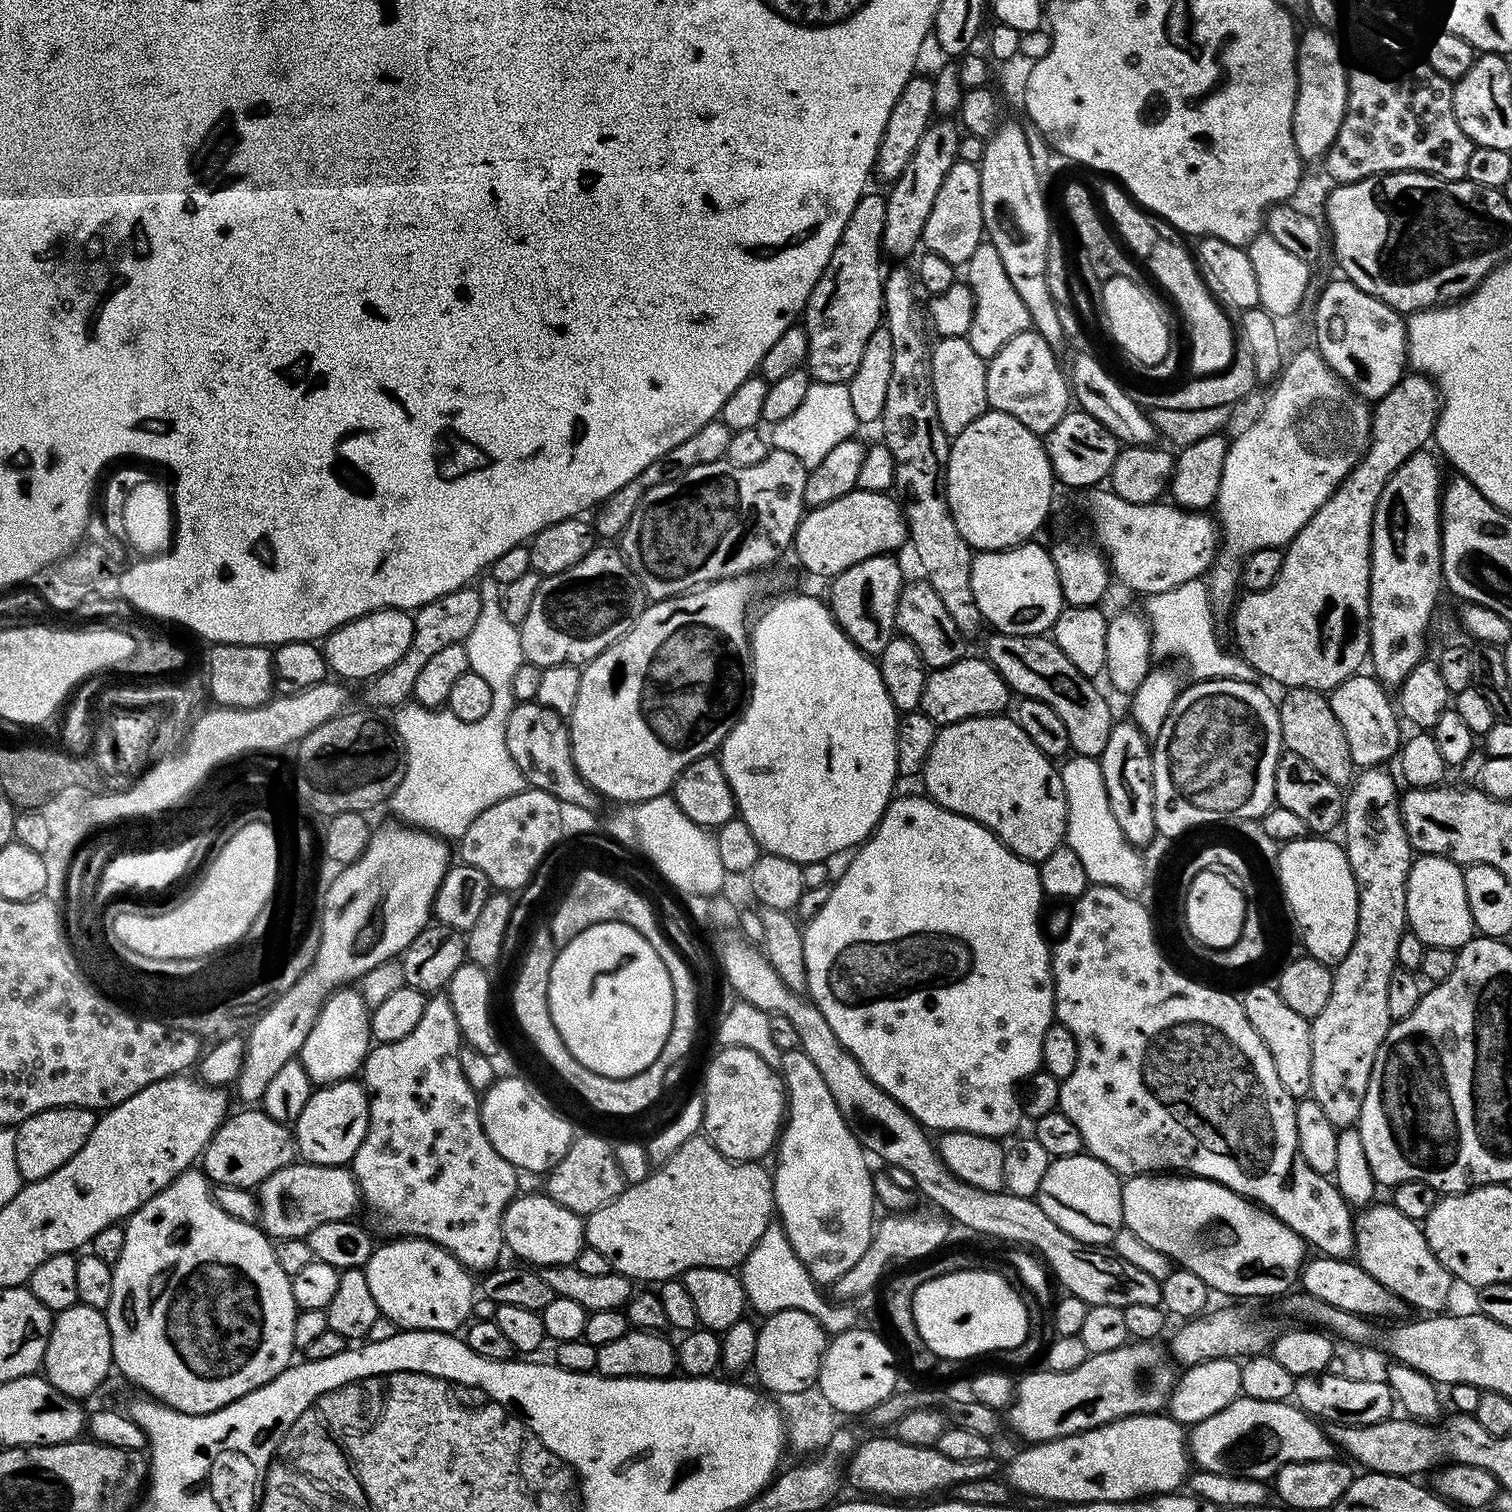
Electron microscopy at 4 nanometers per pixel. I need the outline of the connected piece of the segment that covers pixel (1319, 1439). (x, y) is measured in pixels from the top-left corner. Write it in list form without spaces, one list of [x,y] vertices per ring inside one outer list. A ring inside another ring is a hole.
[[[1241,1395],[1239,1400],[1230,1402],[1230,1406],[1226,1406],[1226,1410],[1218,1410],[1218,1414],[1210,1414],[1210,1418],[1191,1425],[1187,1442],[1191,1463],[1197,1469],[1214,1474],[1245,1476],[1263,1481],[1275,1477],[1276,1471],[1287,1464],[1307,1460],[1310,1462],[1331,1460],[1338,1452],[1327,1431],[1308,1413],[1297,1408],[1295,1403],[1258,1402],[1245,1395]]]

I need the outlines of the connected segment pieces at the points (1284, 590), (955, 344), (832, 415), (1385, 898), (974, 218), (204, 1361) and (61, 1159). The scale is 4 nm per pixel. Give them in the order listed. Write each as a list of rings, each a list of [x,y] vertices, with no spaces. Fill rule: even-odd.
[[[1405,374],[1394,386],[1394,390],[1390,390],[1390,394],[1386,394],[1380,400],[1375,401],[1372,408],[1372,438],[1368,449],[1364,451],[1364,457],[1357,462],[1354,470],[1350,470],[1347,478],[1336,487],[1334,494],[1330,494],[1330,498],[1326,498],[1326,502],[1322,502],[1322,506],[1310,517],[1306,526],[1302,526],[1302,530],[1298,530],[1296,537],[1286,545],[1282,570],[1278,574],[1278,578],[1274,578],[1274,586],[1266,586],[1266,590],[1258,590],[1257,592],[1244,592],[1231,609],[1232,636],[1236,639],[1237,648],[1235,651],[1241,660],[1245,660],[1255,670],[1257,676],[1274,678],[1274,682],[1282,682],[1285,689],[1313,688],[1319,692],[1327,693],[1329,690],[1337,688],[1342,682],[1346,682],[1350,677],[1357,675],[1363,669],[1360,668],[1363,664],[1365,667],[1366,661],[1369,659],[1370,566],[1372,565],[1372,523],[1374,522],[1376,503],[1378,498],[1382,498],[1382,490],[1386,490],[1386,482],[1390,482],[1390,474],[1394,474],[1394,470],[1398,470],[1398,466],[1402,466],[1402,462],[1406,462],[1406,458],[1410,458],[1414,453],[1421,451],[1427,445],[1424,444],[1427,440],[1429,443],[1435,437],[1436,423],[1439,417],[1440,391],[1437,390],[1433,380],[1419,374]]]
[[[943,337],[937,339],[930,348],[932,354],[932,385],[934,386],[934,402],[938,406],[938,422],[942,422],[942,430],[951,438],[962,434],[974,418],[989,411],[986,398],[986,370],[988,365],[982,357],[974,354],[974,346],[970,346],[967,338]]]
[[[813,381],[802,404],[789,418],[774,424],[768,437],[777,451],[794,454],[805,468],[811,470],[820,465],[840,442],[851,439],[855,428],[858,428],[858,422],[854,418],[848,385]]]
[[[1384,766],[1363,769],[1346,792],[1342,843],[1358,886],[1358,926],[1346,958],[1342,958],[1339,964],[1335,965],[1332,973],[1333,989],[1326,1006],[1310,1020],[1310,1096],[1318,1102],[1318,1106],[1322,1106],[1326,1118],[1330,1118],[1330,1122],[1334,1122],[1338,1130],[1353,1127],[1359,1121],[1362,1098],[1366,1098],[1366,1086],[1370,1082],[1370,1070],[1374,1066],[1376,1052],[1382,1046],[1393,1023],[1390,1010],[1386,1010],[1386,985],[1390,982],[1390,974],[1394,974],[1398,966],[1398,942],[1408,923],[1406,886],[1414,853],[1400,813],[1400,796],[1398,791],[1396,792],[1398,780],[1393,773],[1392,777],[1388,770]]]
[[[959,159],[954,166],[950,166],[938,195],[934,197],[934,206],[930,209],[930,218],[926,218],[924,227],[923,247],[946,258],[946,262],[964,266],[967,265],[970,254],[978,250],[985,236],[980,166]]]
[[[189,1170],[181,1174],[177,1180],[170,1182],[161,1192],[154,1194],[144,1205],[132,1213],[124,1224],[126,1246],[122,1246],[122,1258],[118,1258],[112,1270],[114,1290],[110,1294],[110,1302],[106,1309],[108,1329],[112,1339],[112,1362],[115,1371],[121,1372],[143,1395],[170,1406],[179,1412],[201,1416],[217,1412],[227,1404],[233,1404],[238,1398],[261,1388],[282,1374],[293,1363],[294,1357],[294,1322],[298,1311],[292,1293],[292,1282],[278,1266],[276,1249],[273,1241],[256,1224],[238,1222],[238,1218],[230,1218],[226,1210],[218,1206],[212,1196],[210,1181],[203,1171]]]
[[[62,1106],[42,1110],[42,1114],[34,1114],[34,1118],[26,1118],[26,1122],[15,1125],[14,1158],[18,1162],[21,1181],[41,1180],[54,1174],[54,1170],[62,1170],[62,1166],[86,1146],[86,1138],[90,1138],[97,1119],[97,1113],[89,1108]]]

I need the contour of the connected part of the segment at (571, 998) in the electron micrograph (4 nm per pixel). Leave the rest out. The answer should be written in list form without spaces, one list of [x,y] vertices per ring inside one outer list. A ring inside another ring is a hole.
[[[618,922],[590,926],[579,932],[573,940],[567,941],[557,951],[556,961],[550,970],[548,1001],[550,1002],[550,1014],[554,1018],[554,1026],[562,1038],[562,1042],[566,1042],[570,1054],[574,1054],[574,1058],[578,1058],[578,1062],[582,1062],[582,1066],[586,1066],[594,1074],[609,1076],[615,1080],[646,1070],[646,1066],[650,1066],[650,1062],[654,1062],[654,1058],[658,1058],[658,1054],[670,1034],[670,1026],[674,1018],[674,990],[670,986],[670,974],[666,970],[666,962],[662,962],[662,958],[658,958],[658,950],[654,950],[654,946],[650,946],[650,942],[646,942],[646,938],[642,938],[642,934],[638,934],[638,930]]]

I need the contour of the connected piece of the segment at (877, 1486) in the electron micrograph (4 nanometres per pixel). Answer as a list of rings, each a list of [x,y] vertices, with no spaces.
[[[876,1434],[869,1440],[861,1439],[855,1451],[846,1460],[846,1480],[857,1488],[857,1493],[872,1498],[887,1498],[892,1502],[909,1502],[919,1496],[932,1498],[935,1492],[955,1490],[962,1482],[974,1482],[974,1478],[986,1478],[997,1470],[995,1459],[978,1462],[961,1462],[942,1454],[935,1446],[910,1446],[895,1434]]]

